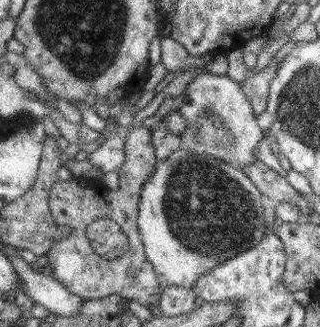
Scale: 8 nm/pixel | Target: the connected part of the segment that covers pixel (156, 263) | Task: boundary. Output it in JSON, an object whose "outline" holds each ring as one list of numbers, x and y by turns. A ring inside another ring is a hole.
{"outline":[[183,149,173,151,166,159,156,162,155,170,151,176,143,183,142,191,139,193,139,208,137,226,144,244,144,253,146,259,153,265,154,271,157,273,157,280,161,286,181,286,192,288,194,282,203,276,203,273,209,272,215,265,234,257,234,254,245,252,254,246,257,246,261,239,268,232,267,225,263,219,262,198,259,189,252,183,250,178,237,166,230,165,222,160,217,160,209,155,193,153]]}

